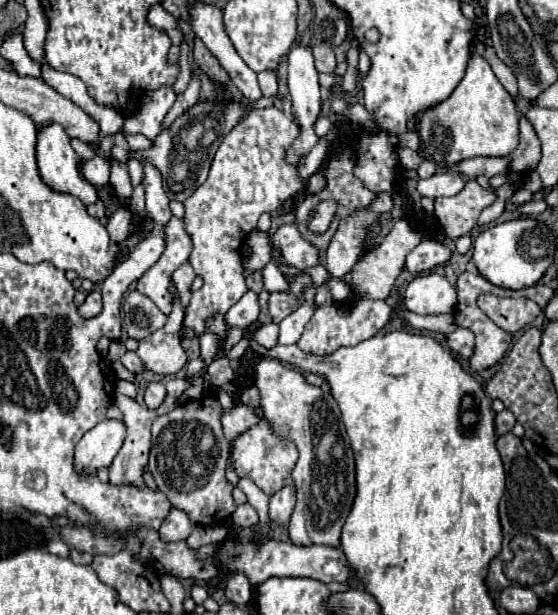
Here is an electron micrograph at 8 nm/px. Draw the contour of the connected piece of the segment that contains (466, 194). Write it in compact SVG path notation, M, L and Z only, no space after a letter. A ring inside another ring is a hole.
M468 179L464 189L454 197L436 199L436 217L442 223L450 239L458 239L476 225L482 209L492 205L496 191L480 187L474 179Z

